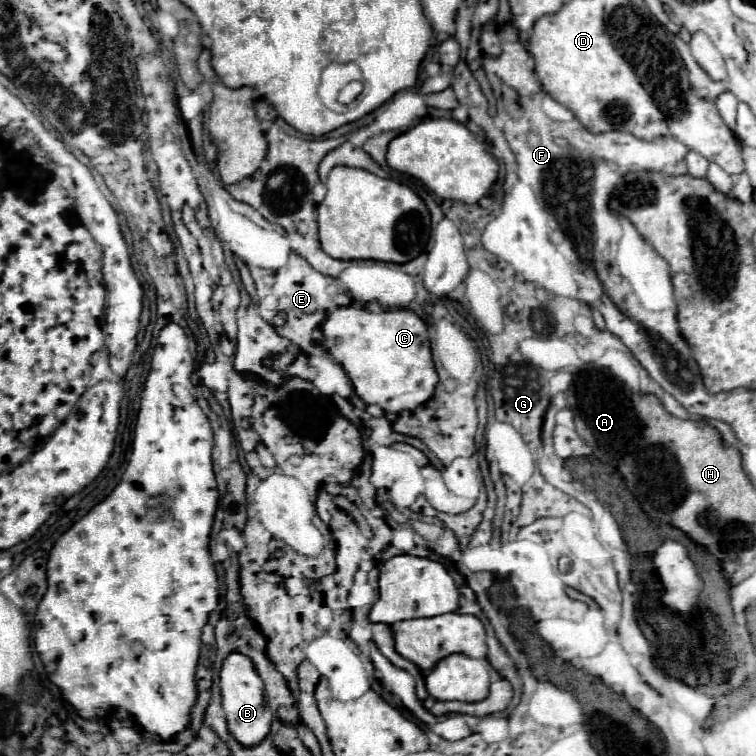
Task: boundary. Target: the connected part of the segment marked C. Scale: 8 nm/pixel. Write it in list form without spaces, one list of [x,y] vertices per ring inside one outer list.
[[[337,307],[335,311],[329,313],[327,321],[323,323],[323,333],[325,333],[325,349],[345,369],[347,377],[355,387],[355,393],[365,403],[375,403],[385,413],[401,413],[401,411],[413,411],[415,407],[431,399],[439,377],[431,359],[427,325],[413,311],[397,309],[397,311],[371,313],[367,309],[357,307]]]

